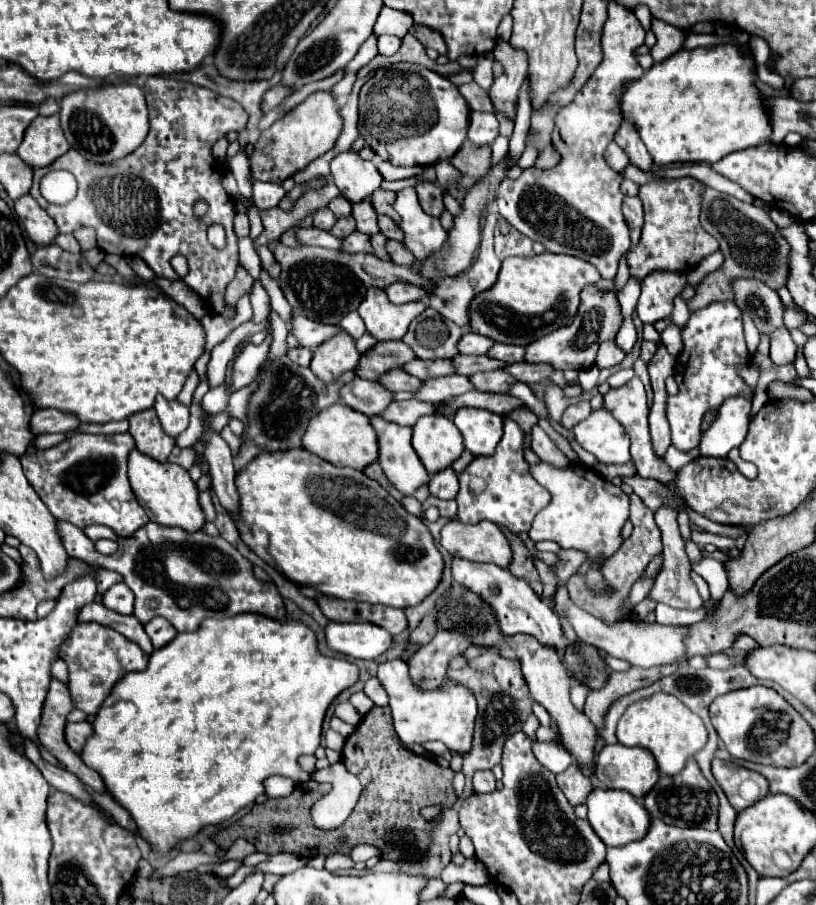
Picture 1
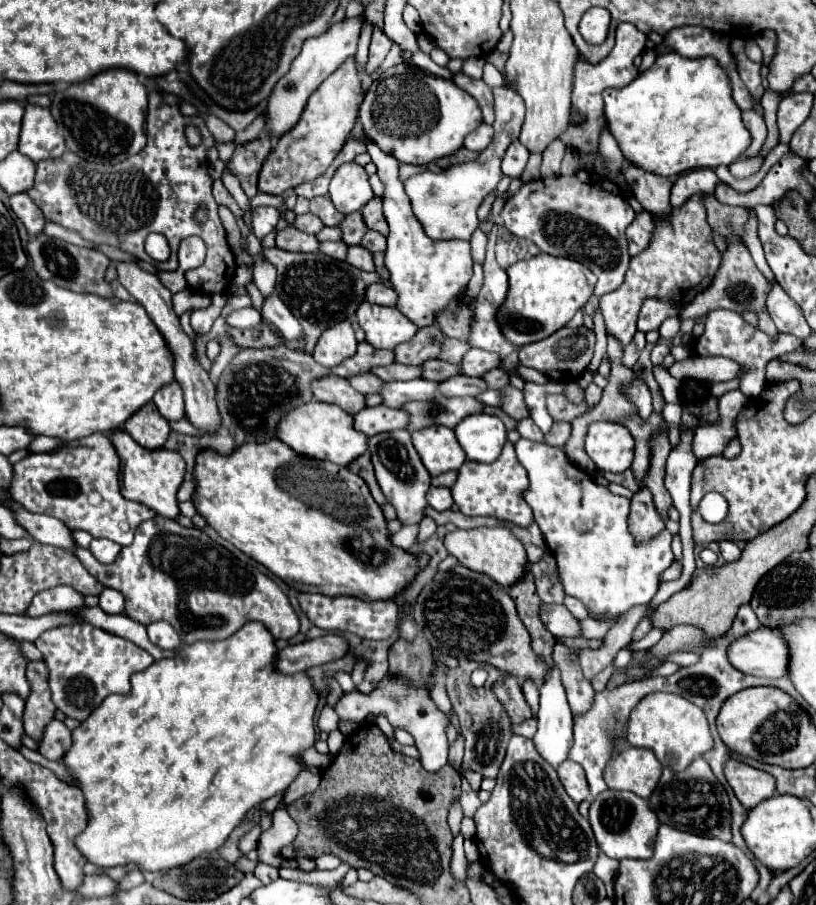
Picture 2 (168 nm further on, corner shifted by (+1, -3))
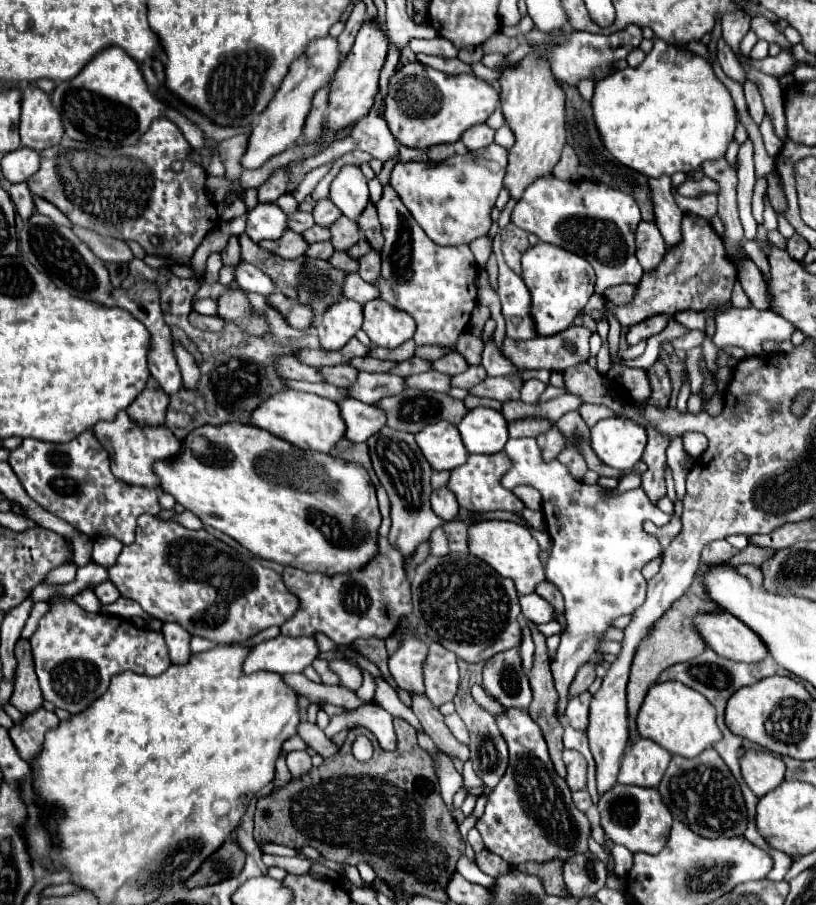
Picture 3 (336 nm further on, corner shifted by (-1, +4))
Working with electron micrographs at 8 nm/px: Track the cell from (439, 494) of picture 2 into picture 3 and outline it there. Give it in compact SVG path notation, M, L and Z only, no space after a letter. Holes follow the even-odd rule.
M447 488L433 490L433 494L431 494L431 508L445 522L455 520L457 512L459 512L459 504L455 502L455 496Z

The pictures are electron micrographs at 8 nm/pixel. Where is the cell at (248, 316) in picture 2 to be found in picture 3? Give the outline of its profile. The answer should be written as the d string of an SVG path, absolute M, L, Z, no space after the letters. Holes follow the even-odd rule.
M201 299L193 304L192 310L202 315L216 315L217 302L212 299Z

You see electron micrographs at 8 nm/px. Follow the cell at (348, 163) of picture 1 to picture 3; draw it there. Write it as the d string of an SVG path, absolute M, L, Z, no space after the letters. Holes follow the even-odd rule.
M343 166L331 184L329 198L343 212L343 216L357 220L359 214L369 204L367 178L363 176L361 168L359 166Z

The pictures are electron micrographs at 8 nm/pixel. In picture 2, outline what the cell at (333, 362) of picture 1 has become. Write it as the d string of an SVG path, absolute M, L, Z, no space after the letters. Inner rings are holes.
M341 321L335 327L325 329L325 333L321 333L313 351L313 359L323 367L333 369L345 359L353 357L353 353L357 353L355 333L347 321Z

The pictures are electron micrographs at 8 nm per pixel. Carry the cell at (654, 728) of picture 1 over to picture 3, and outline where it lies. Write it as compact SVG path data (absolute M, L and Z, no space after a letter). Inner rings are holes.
M657 682L649 688L645 702L637 716L639 736L649 738L669 750L671 754L679 754L685 758L695 758L705 748L713 746L723 738L719 726L715 724L715 708L703 694L685 686L683 682Z

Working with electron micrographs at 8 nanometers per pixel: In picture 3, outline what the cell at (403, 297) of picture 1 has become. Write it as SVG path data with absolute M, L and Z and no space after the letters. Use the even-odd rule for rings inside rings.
M347 274L347 278L343 280L343 298L365 304L369 300L379 298L379 290L369 282L363 282L359 274Z

